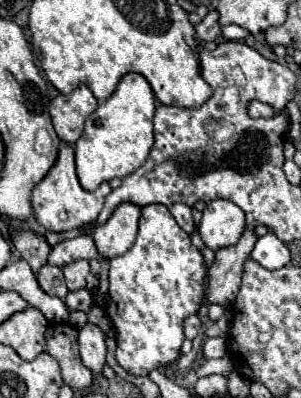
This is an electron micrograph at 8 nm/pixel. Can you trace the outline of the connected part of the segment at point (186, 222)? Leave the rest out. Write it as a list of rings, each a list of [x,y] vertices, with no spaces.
[[[175,204],[175,206],[171,206],[171,214],[173,214],[173,218],[177,220],[177,224],[179,224],[187,234],[193,234],[193,232],[197,230],[197,226],[195,226],[195,222],[193,222],[193,218],[191,218],[191,208],[189,208],[189,206],[185,206],[185,204]]]

